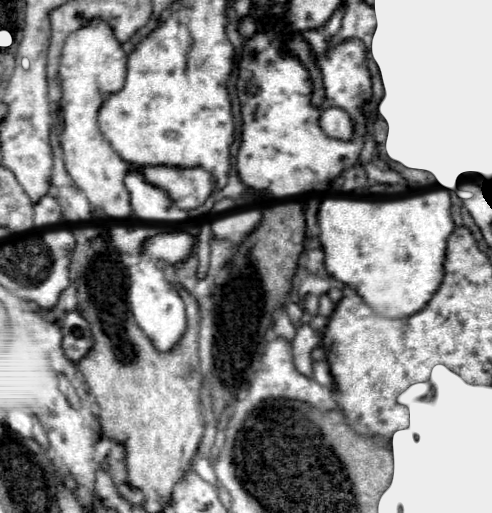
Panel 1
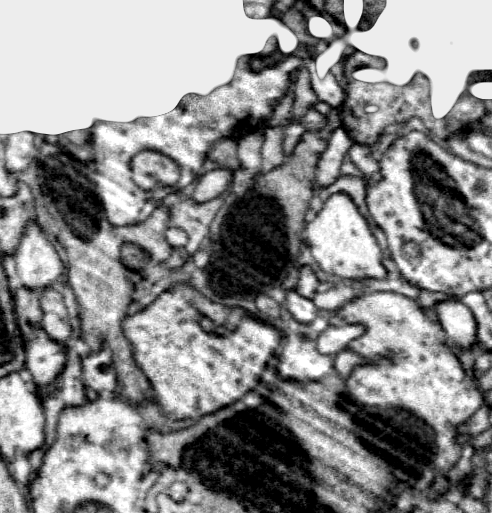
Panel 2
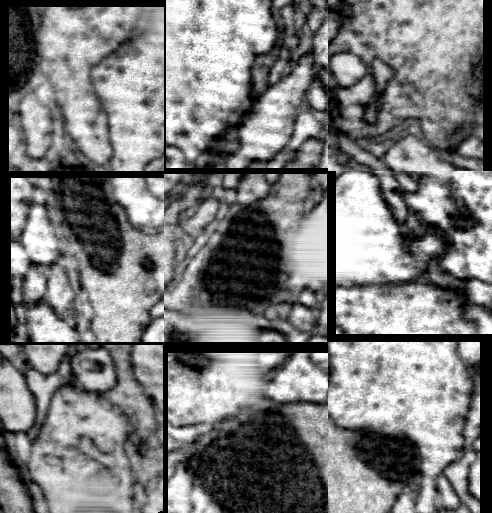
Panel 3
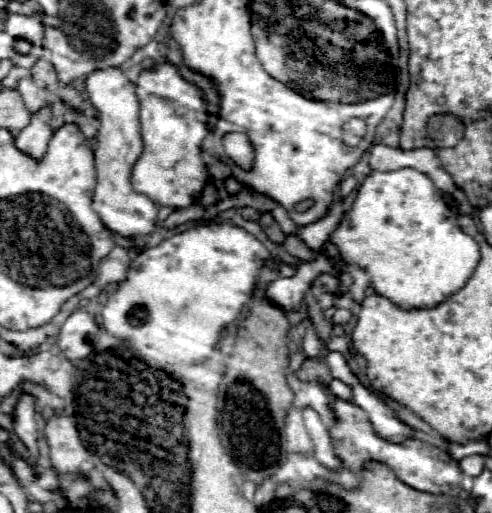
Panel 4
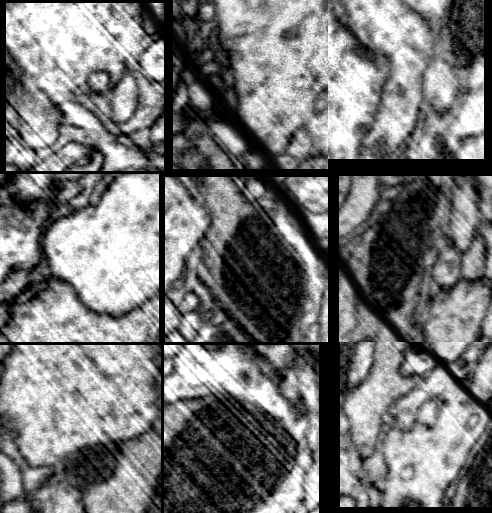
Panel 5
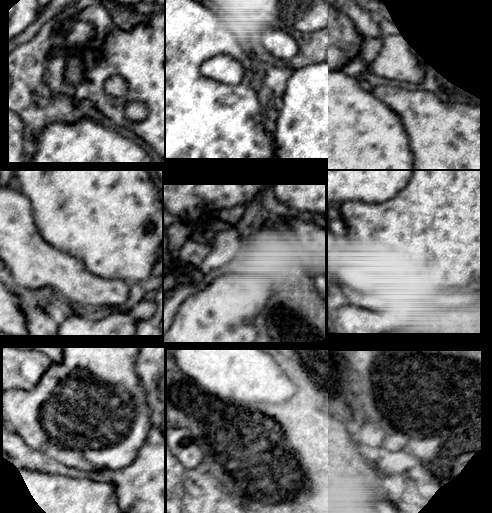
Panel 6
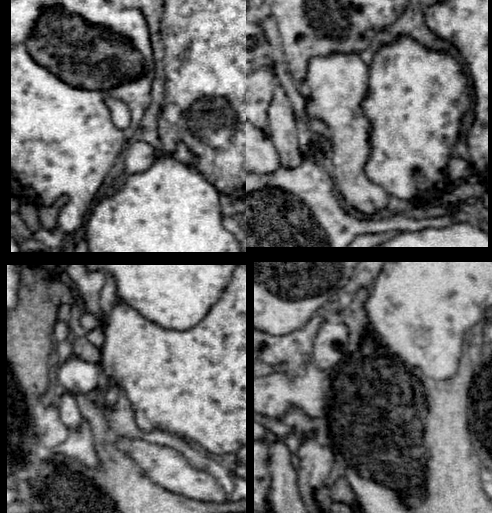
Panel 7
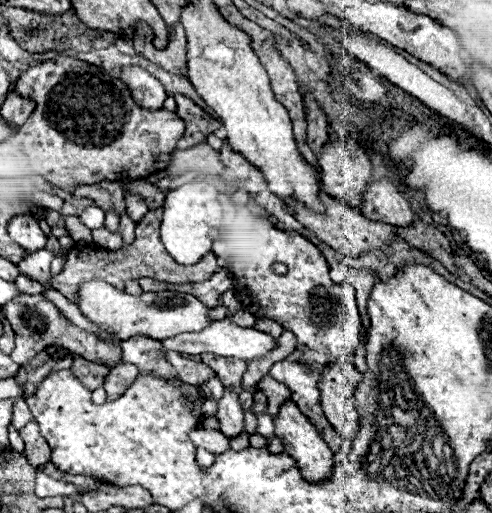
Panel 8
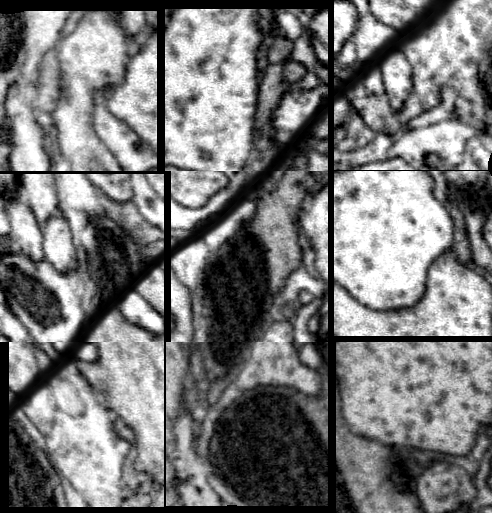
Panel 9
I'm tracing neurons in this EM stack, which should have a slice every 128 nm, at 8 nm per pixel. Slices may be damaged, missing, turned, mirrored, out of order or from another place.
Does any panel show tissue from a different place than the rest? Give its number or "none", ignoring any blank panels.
8

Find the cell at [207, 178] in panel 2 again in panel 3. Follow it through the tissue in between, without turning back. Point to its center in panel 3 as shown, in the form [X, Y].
[269, 129]

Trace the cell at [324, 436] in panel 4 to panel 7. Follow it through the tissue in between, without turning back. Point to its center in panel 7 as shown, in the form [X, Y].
[70, 415]

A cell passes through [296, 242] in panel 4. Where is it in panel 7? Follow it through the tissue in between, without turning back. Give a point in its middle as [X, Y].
[48, 215]

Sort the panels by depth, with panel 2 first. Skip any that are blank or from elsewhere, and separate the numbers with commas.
2, 3, 5, 9, 1, 6, 7, 4

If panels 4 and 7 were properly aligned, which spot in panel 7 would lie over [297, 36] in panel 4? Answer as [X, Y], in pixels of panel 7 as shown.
[62, 31]

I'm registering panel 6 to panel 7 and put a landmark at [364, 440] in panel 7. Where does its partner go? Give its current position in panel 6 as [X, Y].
[271, 487]

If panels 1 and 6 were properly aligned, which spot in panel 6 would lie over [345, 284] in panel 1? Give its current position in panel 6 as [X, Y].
[333, 207]

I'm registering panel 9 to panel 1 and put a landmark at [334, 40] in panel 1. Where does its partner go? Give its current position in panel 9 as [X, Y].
[355, 47]

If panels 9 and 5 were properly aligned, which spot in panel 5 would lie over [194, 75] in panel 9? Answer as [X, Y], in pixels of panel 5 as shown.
[309, 60]

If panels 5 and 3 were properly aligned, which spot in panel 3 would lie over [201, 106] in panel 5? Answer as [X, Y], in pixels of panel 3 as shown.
[316, 119]

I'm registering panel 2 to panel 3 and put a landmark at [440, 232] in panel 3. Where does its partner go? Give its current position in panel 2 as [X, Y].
[433, 240]

